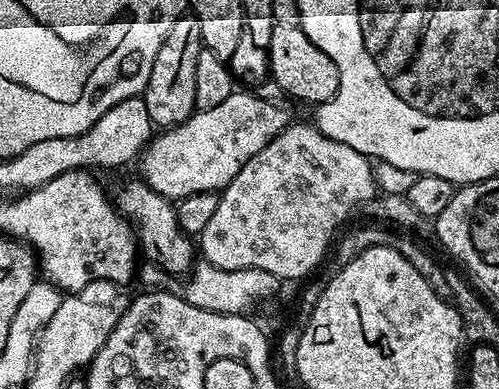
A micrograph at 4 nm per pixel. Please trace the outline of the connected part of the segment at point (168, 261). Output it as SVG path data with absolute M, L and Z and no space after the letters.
M142 178L126 181L114 194L117 209L133 224L137 232L138 246L141 253L156 262L160 267L174 274L189 273L194 264L194 244L191 237L178 224L175 205L154 192Z

